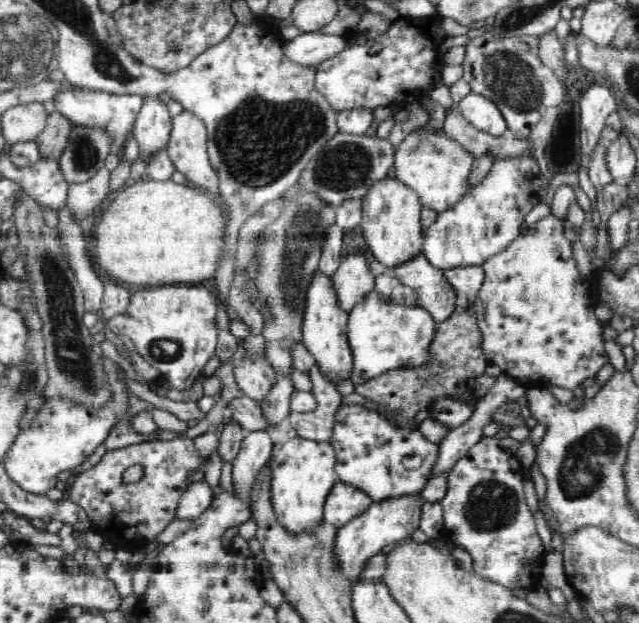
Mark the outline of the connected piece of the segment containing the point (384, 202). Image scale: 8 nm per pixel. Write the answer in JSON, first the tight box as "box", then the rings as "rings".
{"box":[362,177,424,269],"rings":[[[391,177],[376,181],[362,197],[362,233],[375,259],[390,269],[421,253],[424,233],[421,225],[423,207],[419,199],[411,187]]]}

